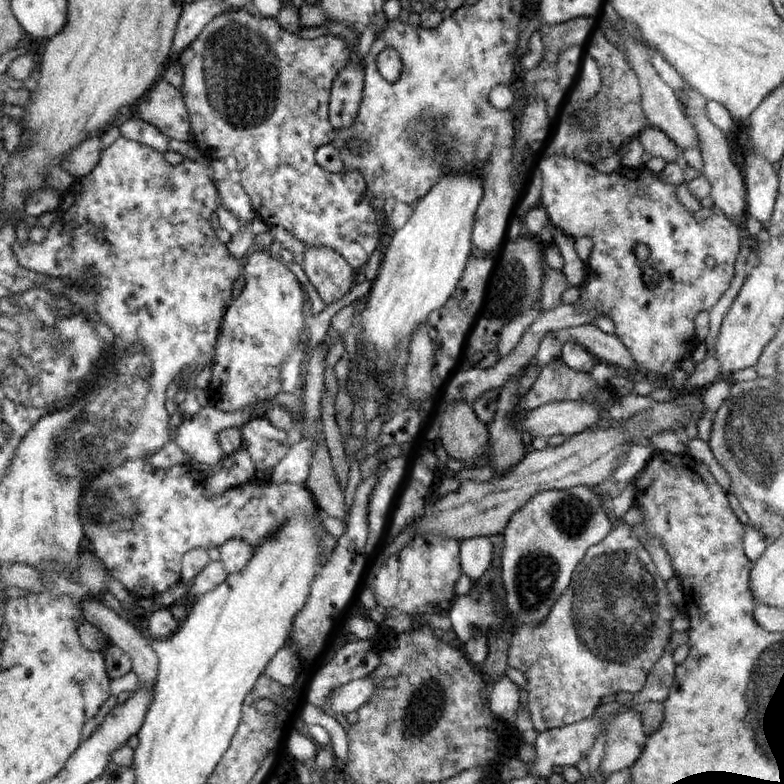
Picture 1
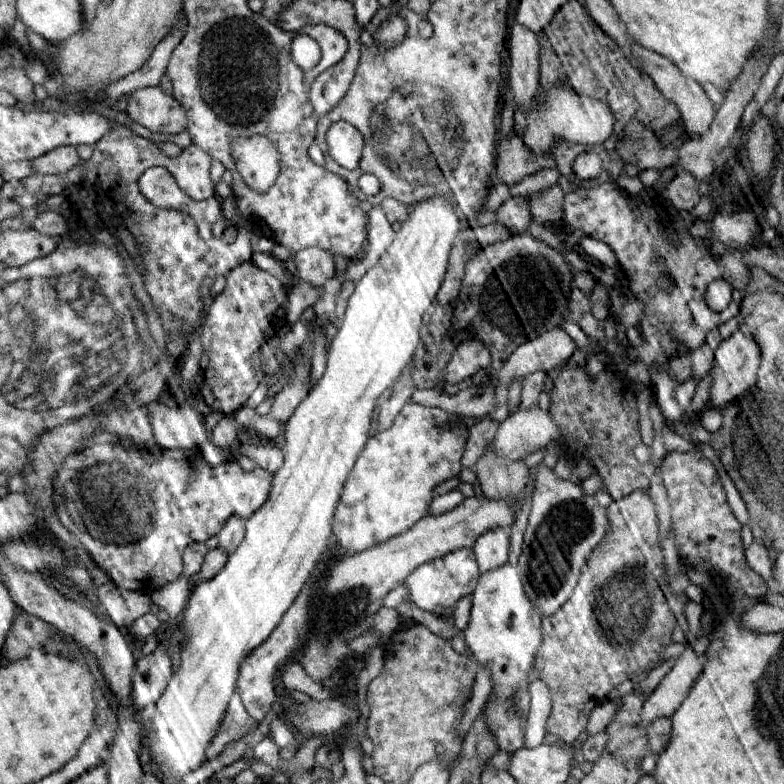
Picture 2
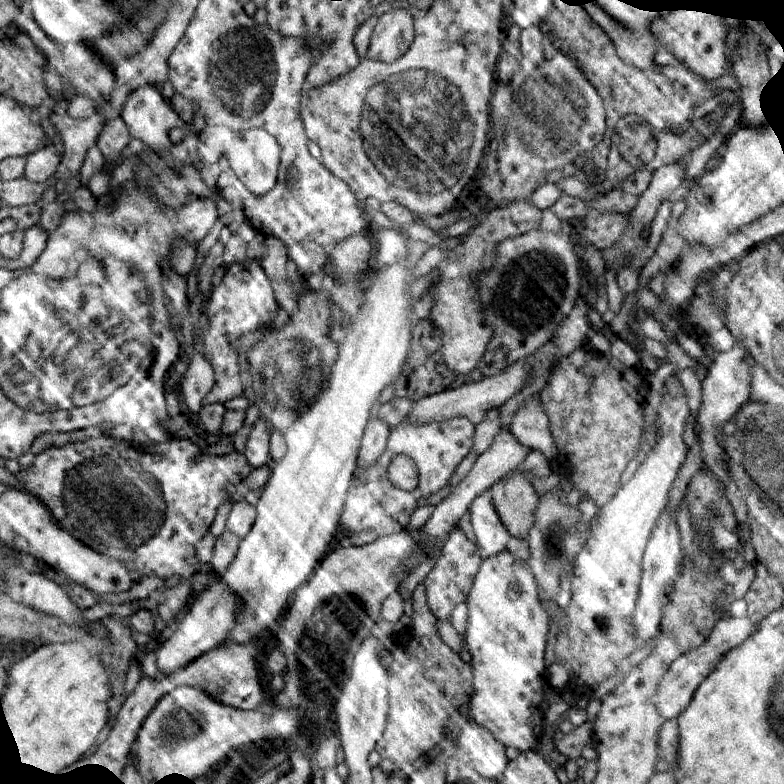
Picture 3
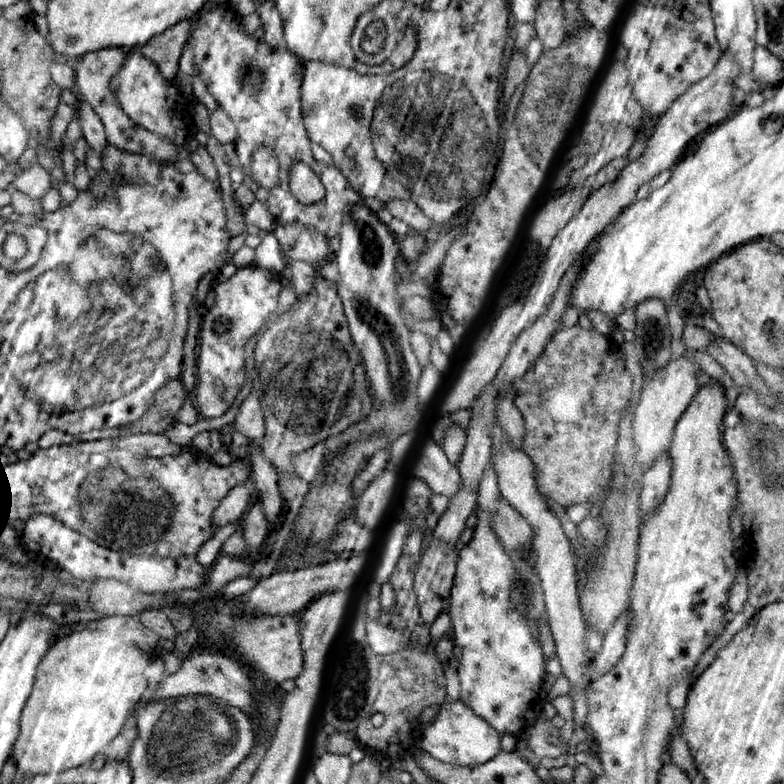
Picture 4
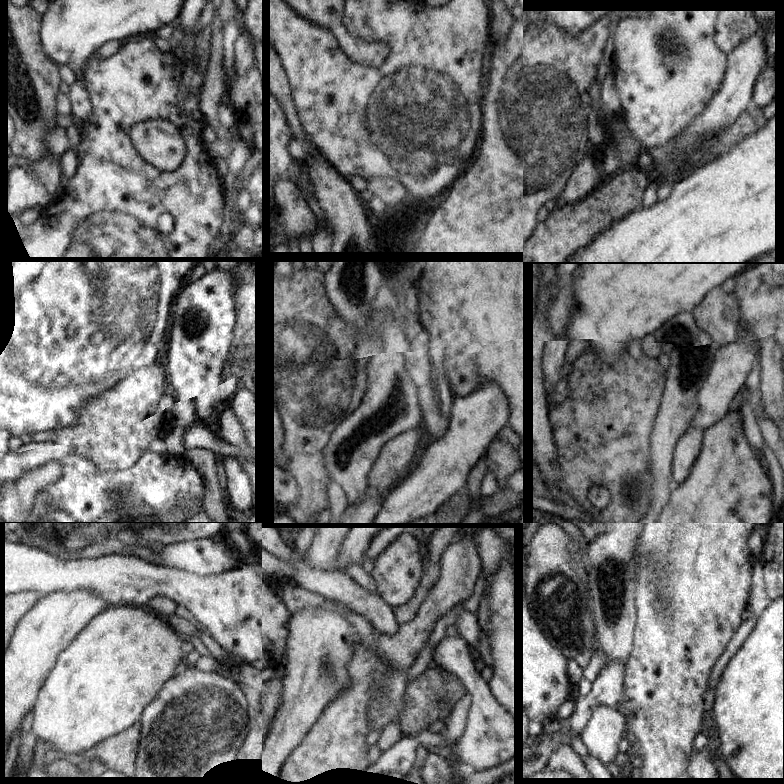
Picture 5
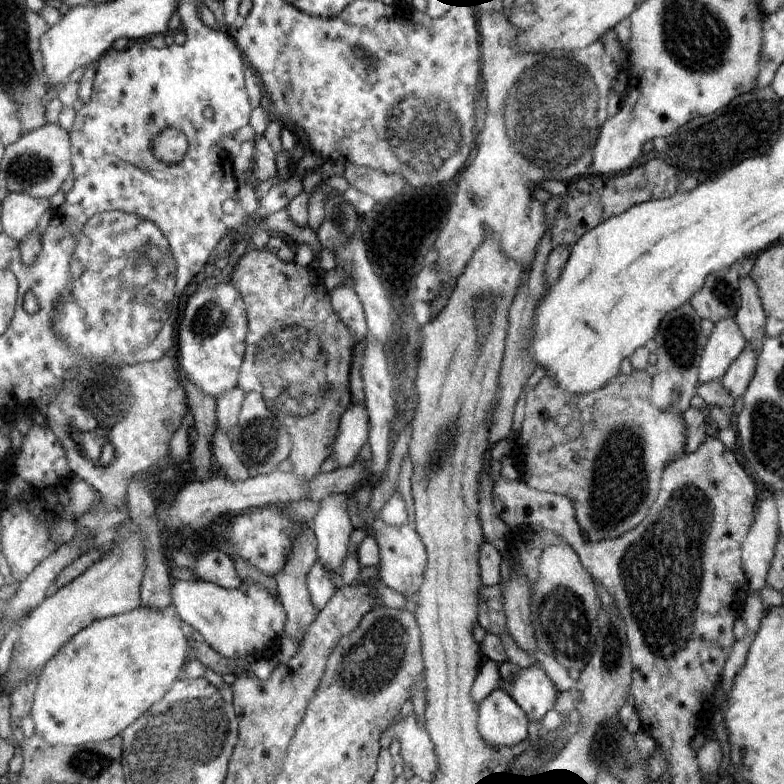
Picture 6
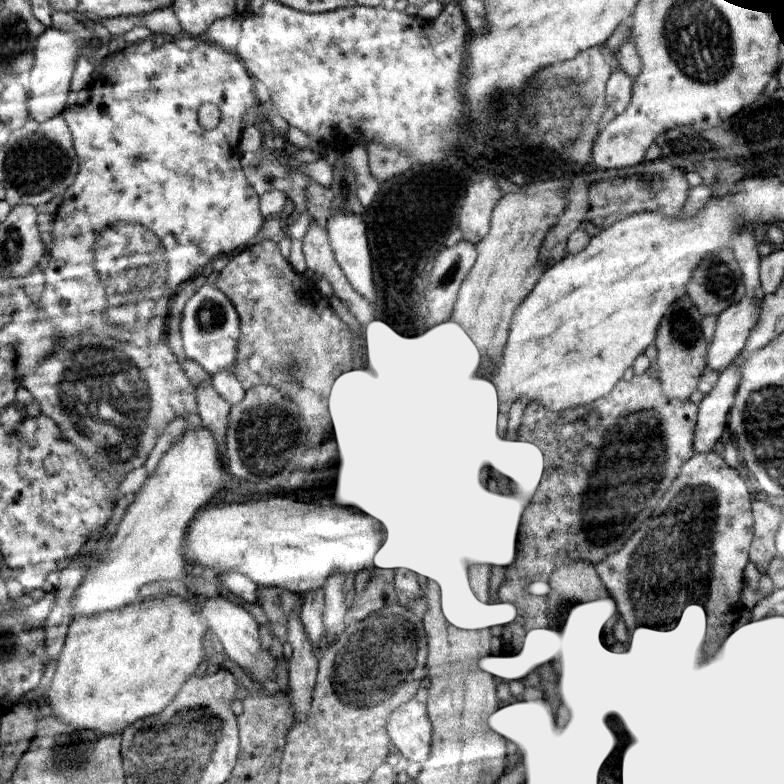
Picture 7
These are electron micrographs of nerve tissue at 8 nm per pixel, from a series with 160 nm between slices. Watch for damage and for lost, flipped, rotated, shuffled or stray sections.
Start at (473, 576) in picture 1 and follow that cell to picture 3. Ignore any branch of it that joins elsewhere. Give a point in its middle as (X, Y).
(490, 534)

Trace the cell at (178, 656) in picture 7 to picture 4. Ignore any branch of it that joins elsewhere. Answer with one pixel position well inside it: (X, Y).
(86, 686)

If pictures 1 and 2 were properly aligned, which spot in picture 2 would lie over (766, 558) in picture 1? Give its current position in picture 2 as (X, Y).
(769, 559)

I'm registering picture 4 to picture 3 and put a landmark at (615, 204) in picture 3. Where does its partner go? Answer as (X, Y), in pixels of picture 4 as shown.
(592, 195)

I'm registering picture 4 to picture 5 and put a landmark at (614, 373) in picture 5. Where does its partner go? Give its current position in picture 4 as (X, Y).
(575, 364)

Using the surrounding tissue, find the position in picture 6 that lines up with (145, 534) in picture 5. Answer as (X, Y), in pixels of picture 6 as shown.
(132, 543)

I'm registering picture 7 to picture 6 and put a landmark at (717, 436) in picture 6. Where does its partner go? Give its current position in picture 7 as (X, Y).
(717, 436)

